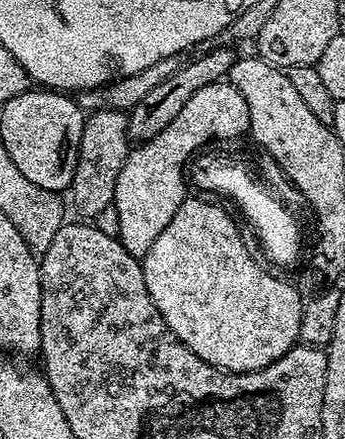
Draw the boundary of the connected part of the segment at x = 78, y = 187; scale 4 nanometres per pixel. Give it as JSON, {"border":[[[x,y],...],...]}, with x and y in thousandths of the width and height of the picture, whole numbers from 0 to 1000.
{"border":[[[272,251],[249,267],[206,426],[212,469],[238,487],[226,487],[238,499],[275,501],[328,465],[333,419],[345,412],[345,392],[357,392],[377,339],[374,262],[365,253]]]}

